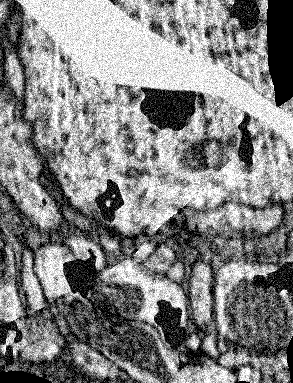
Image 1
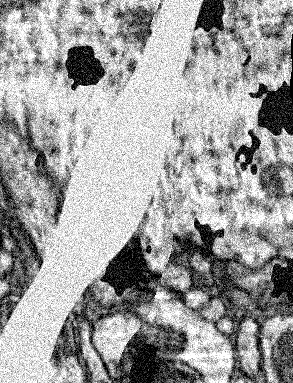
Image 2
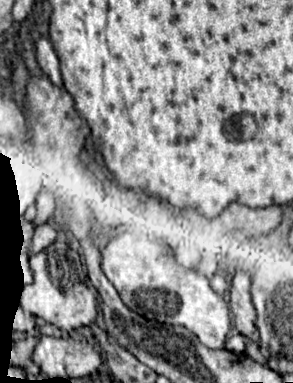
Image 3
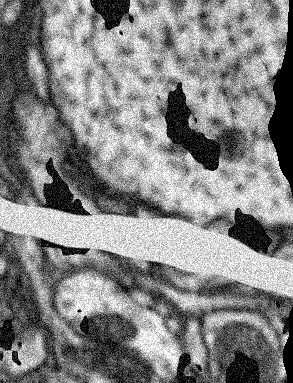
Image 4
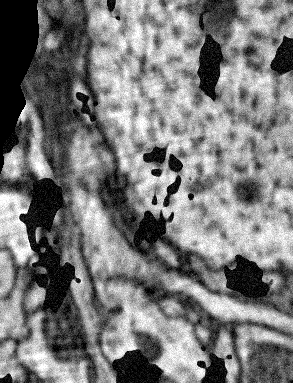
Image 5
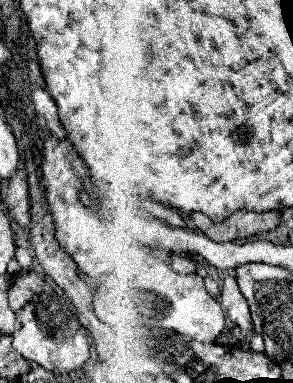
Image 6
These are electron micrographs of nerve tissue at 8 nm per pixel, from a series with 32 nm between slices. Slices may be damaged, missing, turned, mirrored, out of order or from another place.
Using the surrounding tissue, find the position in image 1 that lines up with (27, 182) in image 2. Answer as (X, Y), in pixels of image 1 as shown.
(12, 149)

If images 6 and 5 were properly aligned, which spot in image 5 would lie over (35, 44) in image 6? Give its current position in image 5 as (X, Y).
(88, 42)

